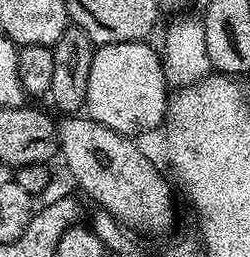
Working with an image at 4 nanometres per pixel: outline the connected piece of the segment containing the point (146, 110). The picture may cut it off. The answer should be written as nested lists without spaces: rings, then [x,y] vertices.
[[[128,41],[94,48],[91,75],[87,75],[84,112],[95,123],[103,124],[125,137],[140,138],[140,133],[162,128],[170,96],[162,54],[158,50],[156,53],[149,43]]]

